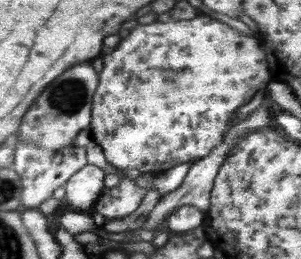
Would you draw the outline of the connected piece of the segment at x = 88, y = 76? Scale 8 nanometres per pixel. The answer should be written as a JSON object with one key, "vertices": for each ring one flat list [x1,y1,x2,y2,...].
{"vertices":[[83,63,79,67,73,67,71,71,67,71,67,75,59,75,59,79,55,79,55,83,51,83,51,87,47,87,47,91,43,91,43,95,39,97,39,103,35,103,35,107,31,107,31,111,27,111,27,117,22,119,22,125,19,126,17,131,17,140,29,142,40,148,54,150,73,144,79,131,90,125,92,99,98,86,98,79,97,71,87,63]]}

